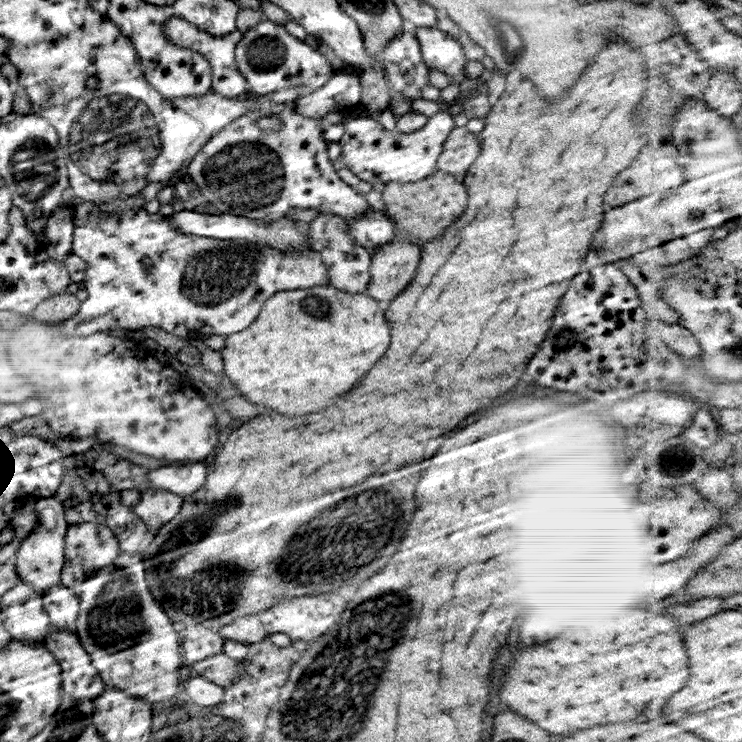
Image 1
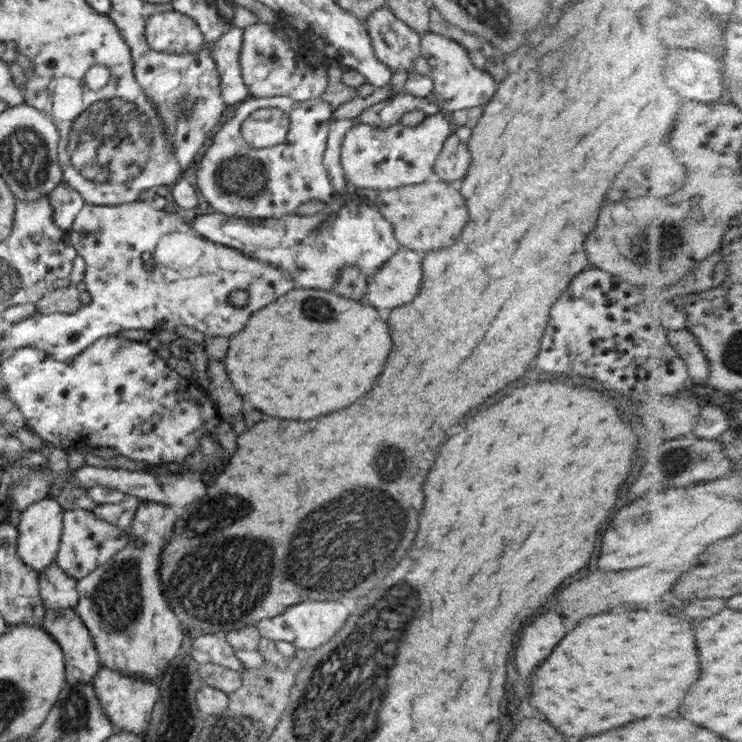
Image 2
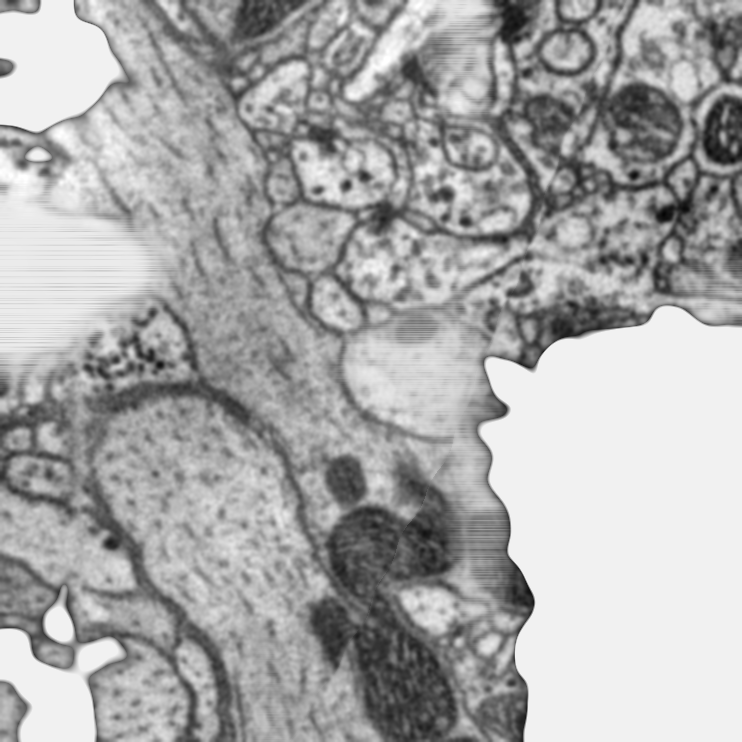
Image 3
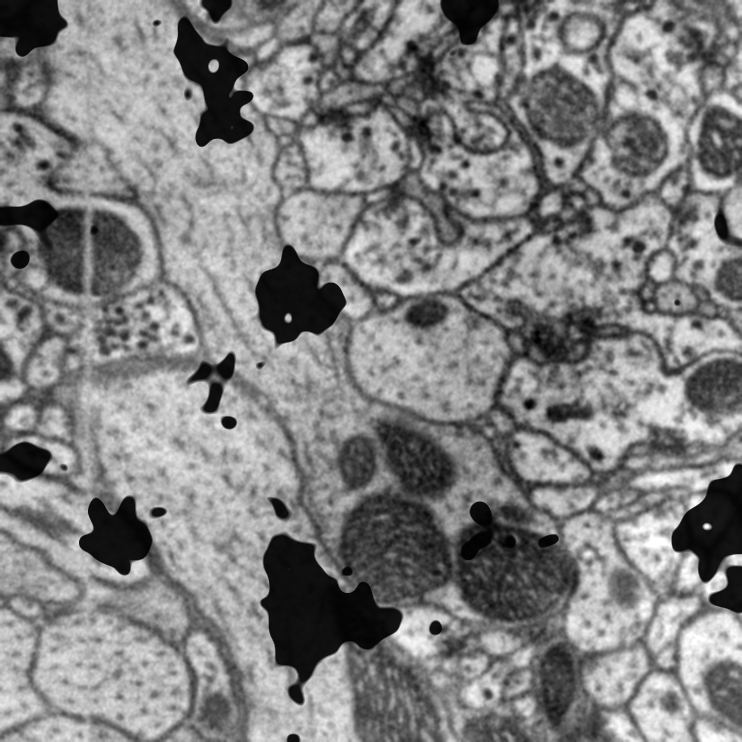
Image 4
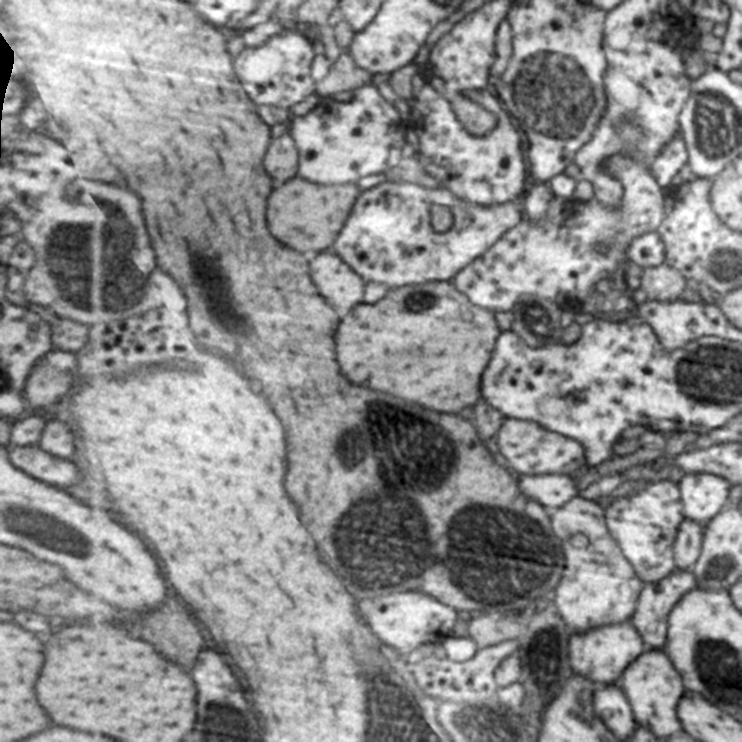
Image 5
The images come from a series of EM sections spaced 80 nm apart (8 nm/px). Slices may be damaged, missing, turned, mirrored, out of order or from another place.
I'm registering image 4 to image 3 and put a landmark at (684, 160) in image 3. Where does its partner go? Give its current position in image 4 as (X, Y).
(675, 179)

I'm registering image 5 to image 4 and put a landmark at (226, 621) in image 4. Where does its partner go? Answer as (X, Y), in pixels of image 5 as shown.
(235, 635)

